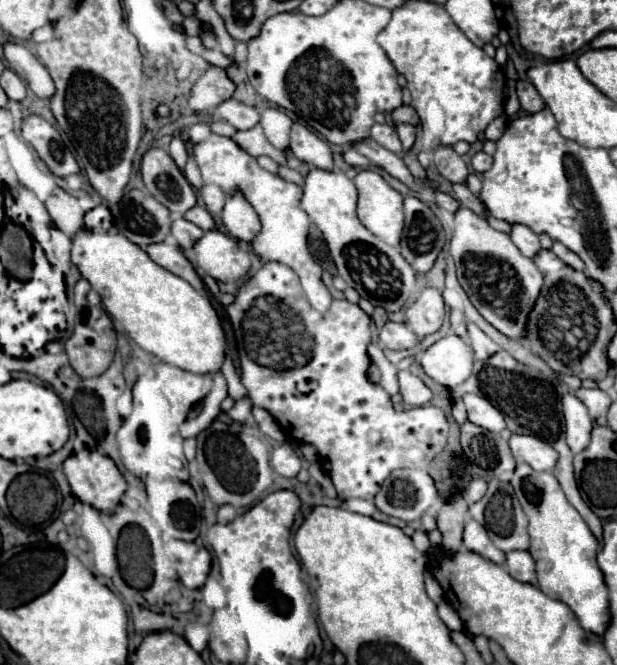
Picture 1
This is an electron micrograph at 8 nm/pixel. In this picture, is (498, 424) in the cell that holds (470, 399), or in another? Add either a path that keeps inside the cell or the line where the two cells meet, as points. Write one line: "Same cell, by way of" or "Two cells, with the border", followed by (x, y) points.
Same cell, by way of (480, 415)

